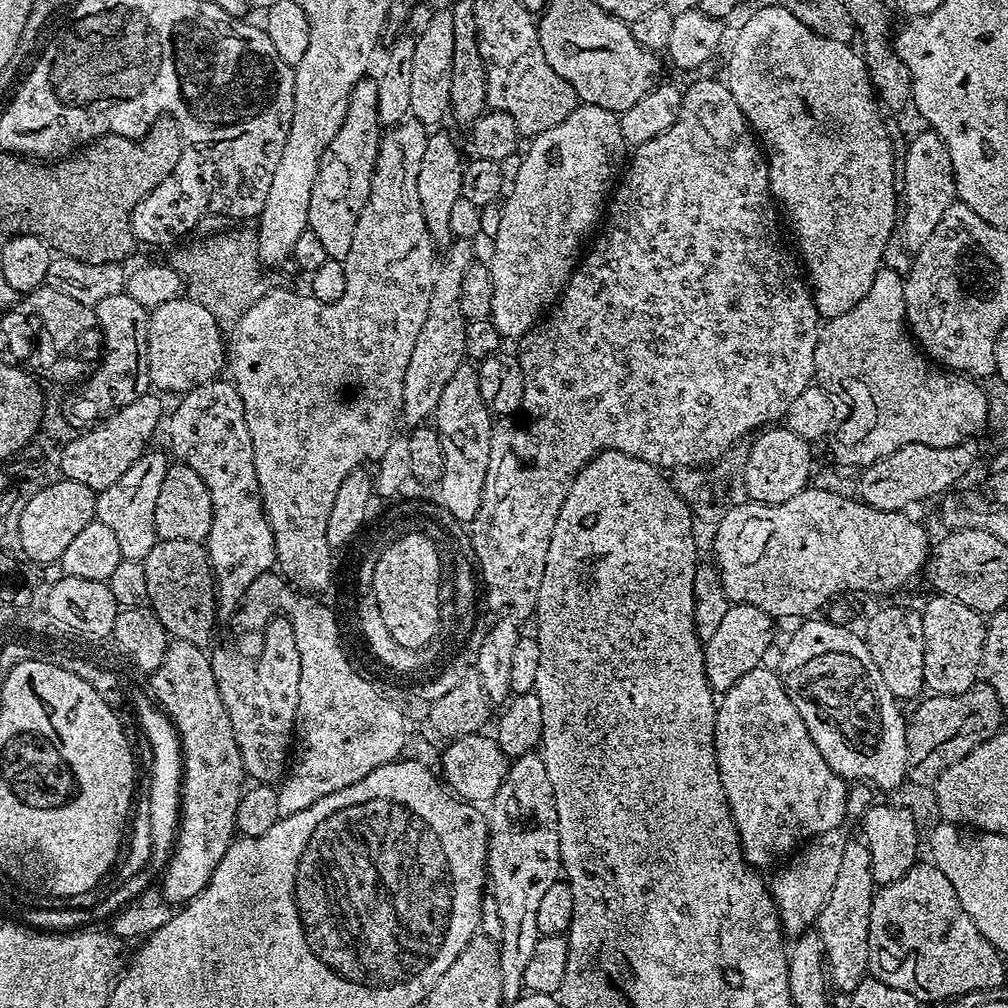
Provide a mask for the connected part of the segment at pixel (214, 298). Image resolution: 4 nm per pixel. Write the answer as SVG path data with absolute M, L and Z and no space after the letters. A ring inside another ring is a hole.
M248 226L232 227L236 228L229 232L216 232L205 240L196 240L193 244L178 249L170 259L170 267L180 276L187 299L197 300L199 304L206 306L206 310L210 310L210 314L214 314L214 318L222 326L235 325L236 320L242 318L242 314L246 314L246 310L250 310L250 306L254 306L254 302L258 302L258 298L262 298L262 294L270 287L270 281L264 277L265 265L260 263L255 231L251 227L244 228Z

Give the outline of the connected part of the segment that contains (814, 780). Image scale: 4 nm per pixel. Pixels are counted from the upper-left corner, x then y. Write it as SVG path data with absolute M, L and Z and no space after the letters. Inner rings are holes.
M762 667L750 670L750 674L742 674L742 678L738 678L738 682L734 682L734 686L719 697L712 741L716 747L722 790L740 835L740 849L744 860L753 869L771 869L779 856L787 857L793 849L813 836L839 828L845 823L849 785L830 768L826 758L822 758L818 746L814 746L814 738L810 738L806 722L802 722L802 714L798 714L798 706L790 702L790 694L786 694L777 673Z

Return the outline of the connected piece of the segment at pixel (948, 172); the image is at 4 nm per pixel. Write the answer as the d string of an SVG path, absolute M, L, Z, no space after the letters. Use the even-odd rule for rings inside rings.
M931 130L923 131L909 142L908 153L904 156L904 176L902 172L902 223L898 236L912 254L926 246L926 238L934 234L934 226L942 222L942 214L946 214L957 199L956 176L942 138Z

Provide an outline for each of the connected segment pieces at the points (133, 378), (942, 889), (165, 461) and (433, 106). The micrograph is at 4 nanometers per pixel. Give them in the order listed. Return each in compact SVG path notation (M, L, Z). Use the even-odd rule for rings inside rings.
M122 291L103 298L94 307L98 332L104 335L104 353L100 365L87 373L79 386L73 387L64 400L64 412L74 424L95 426L105 416L110 416L122 406L130 406L139 396L149 391L146 346L148 345L149 309L142 307L127 292Z
M917 862L902 878L883 885L873 895L870 906L870 938L868 939L868 971L871 979L886 982L898 990L914 994L921 1002L948 1000L983 988L996 988L1004 980L1005 957L978 930L966 914L950 878L931 862Z
M145 451L134 466L114 482L114 486L102 490L96 497L96 519L114 533L122 560L144 561L158 543L154 530L154 505L158 502L158 490L162 487L162 478L166 478L170 460L162 453L152 451Z
M433 11L430 23L415 37L414 66L410 70L410 106L409 113L425 126L436 126L440 119L449 115L450 109L450 74L454 52L454 24L451 11Z

